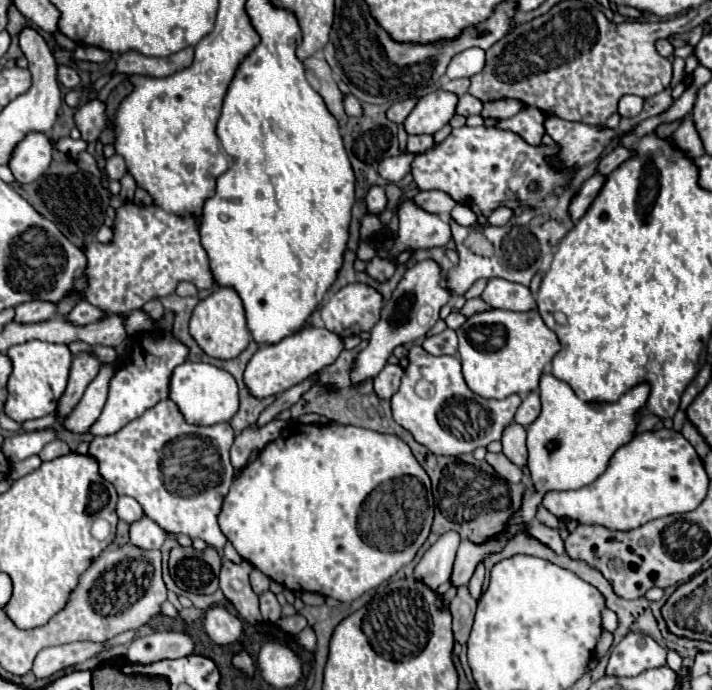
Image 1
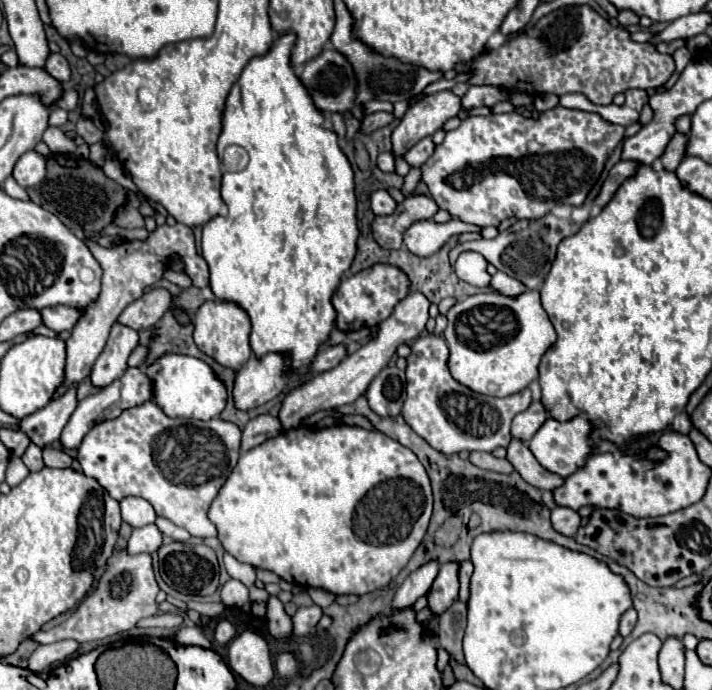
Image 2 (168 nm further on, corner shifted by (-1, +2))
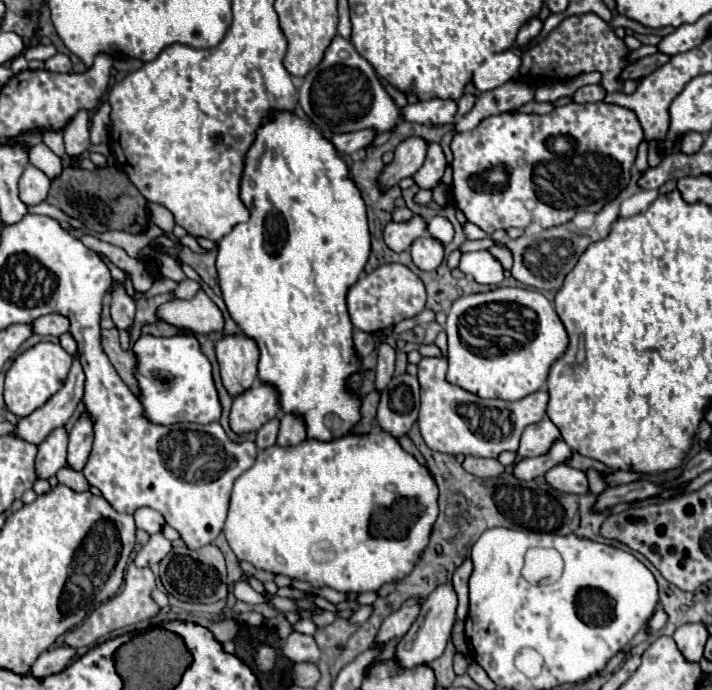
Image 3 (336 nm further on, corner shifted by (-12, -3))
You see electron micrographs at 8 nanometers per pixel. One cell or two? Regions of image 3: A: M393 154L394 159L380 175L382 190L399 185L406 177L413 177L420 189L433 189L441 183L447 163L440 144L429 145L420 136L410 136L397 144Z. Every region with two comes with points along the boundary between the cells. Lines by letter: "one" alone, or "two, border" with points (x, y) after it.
A: two, border (429, 145), (426, 148), (421, 166), (413, 176)

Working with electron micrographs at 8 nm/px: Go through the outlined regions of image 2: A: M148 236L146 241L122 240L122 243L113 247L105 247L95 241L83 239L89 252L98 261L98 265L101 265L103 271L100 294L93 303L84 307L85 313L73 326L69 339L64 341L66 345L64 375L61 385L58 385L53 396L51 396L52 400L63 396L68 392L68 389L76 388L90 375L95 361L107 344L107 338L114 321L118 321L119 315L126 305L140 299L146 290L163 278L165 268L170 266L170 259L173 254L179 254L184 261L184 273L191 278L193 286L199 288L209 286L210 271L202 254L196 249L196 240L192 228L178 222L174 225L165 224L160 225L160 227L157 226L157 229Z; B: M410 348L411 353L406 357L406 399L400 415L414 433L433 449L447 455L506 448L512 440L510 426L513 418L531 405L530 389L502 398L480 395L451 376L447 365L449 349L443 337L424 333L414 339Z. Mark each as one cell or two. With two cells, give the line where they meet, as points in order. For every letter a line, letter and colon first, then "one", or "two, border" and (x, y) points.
A: one
B: one

